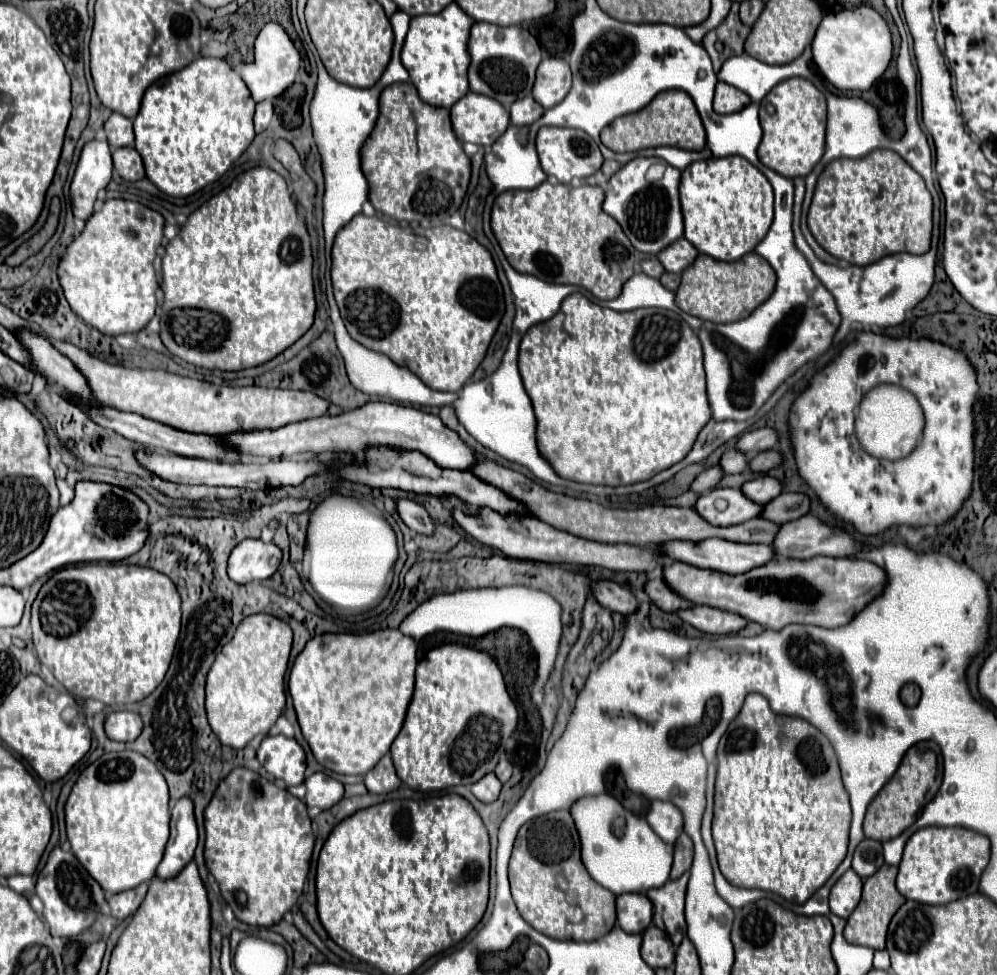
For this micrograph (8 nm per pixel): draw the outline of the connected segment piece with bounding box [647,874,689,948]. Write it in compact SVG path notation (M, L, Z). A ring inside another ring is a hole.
M683 874L677 880L667 880L661 888L653 888L647 892L653 904L653 924L659 926L671 938L677 948L685 936L685 918L683 918L683 902L689 874Z

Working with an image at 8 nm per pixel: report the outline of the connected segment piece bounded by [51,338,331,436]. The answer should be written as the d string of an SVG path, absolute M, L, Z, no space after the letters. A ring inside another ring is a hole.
M53 340L51 342L67 356L73 360L73 364L81 370L81 374L87 378L95 398L99 402L103 402L105 406L115 406L117 410L127 410L127 412L135 412L143 418L151 418L155 422L179 428L179 430L187 430L187 432L199 432L199 434L215 434L215 436L223 436L223 434L235 434L239 430L277 430L279 426L287 426L291 422L301 422L301 420L309 420L309 418L319 418L325 416L329 410L329 402L319 398L317 394L311 392L301 392L301 390L281 390L281 388L259 388L259 386L247 386L247 388L233 388L233 386L215 386L209 384L205 380L197 380L197 378L185 378L185 376L177 376L165 370L135 370L135 368L125 368L125 366L117 366L117 364L107 364L95 356L91 356L89 352L69 344L69 342L59 342Z

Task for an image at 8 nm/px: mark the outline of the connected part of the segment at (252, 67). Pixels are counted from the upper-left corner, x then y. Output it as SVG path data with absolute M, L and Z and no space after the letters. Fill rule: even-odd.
M271 22L263 26L263 30L259 32L259 38L255 40L255 62L241 68L241 78L247 84L255 102L273 100L295 82L299 66L301 66L301 56L293 46L293 42L289 40L287 32L279 24Z

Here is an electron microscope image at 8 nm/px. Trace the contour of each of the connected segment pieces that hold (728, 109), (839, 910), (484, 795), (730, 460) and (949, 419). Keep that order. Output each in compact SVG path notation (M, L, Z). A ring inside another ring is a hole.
M717 82L717 88L715 88L715 98L713 98L713 110L717 114L731 114L731 112L737 112L741 110L743 106L747 106L751 100L745 92L737 90L735 86L731 84L725 84L725 82Z
M847 870L831 888L831 894L829 894L831 912L837 914L839 918L847 918L859 904L861 886L863 886L863 880L853 870Z
M485 774L479 782L475 782L475 784L471 786L471 792L473 792L473 796L475 796L477 800L481 800L481 802L493 802L493 800L497 800L501 786L503 786L503 784L497 780L495 774Z
M731 448L731 450L727 450L727 452L721 456L719 466L723 466L723 472L725 472L725 474L739 474L739 472L747 470L747 458L745 458L745 454L741 454L739 450Z
M861 330L849 346L845 346L833 362L825 364L809 382L809 386L795 398L789 410L789 438L793 444L795 464L799 476L815 492L819 502L843 524L851 524L863 536L877 536L893 526L911 528L941 528L959 510L973 490L975 474L975 404L979 400L977 370L967 362L967 354L959 348L941 344L931 338L889 338L879 332ZM879 382L901 384L919 398L925 412L925 432L919 448L911 458L899 462L881 462L871 458L859 446L853 420L855 408L863 394Z

